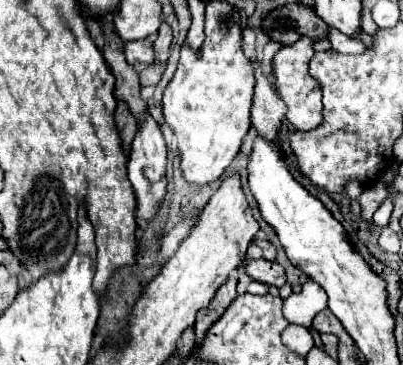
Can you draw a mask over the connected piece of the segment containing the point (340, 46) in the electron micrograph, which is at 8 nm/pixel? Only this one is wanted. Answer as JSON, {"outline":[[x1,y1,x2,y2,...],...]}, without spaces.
{"outline":[[329,28,327,38,329,38,331,46,333,46,337,52,343,52,343,54,359,54,359,52,365,50,365,44,363,44,363,42,345,36,345,34,339,32,337,28]]}

